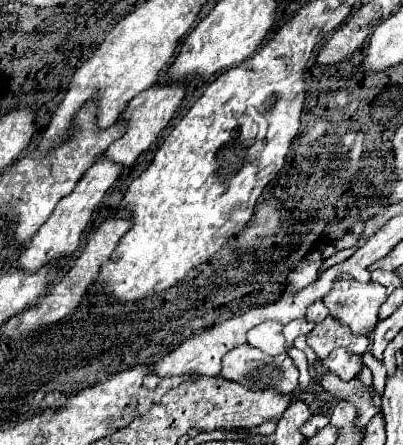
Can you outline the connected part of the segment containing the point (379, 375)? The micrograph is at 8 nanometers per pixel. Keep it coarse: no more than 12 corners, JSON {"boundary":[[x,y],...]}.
{"boundary":[[371,353],[361,355],[372,372],[372,383],[382,395],[387,372],[384,364]]}

